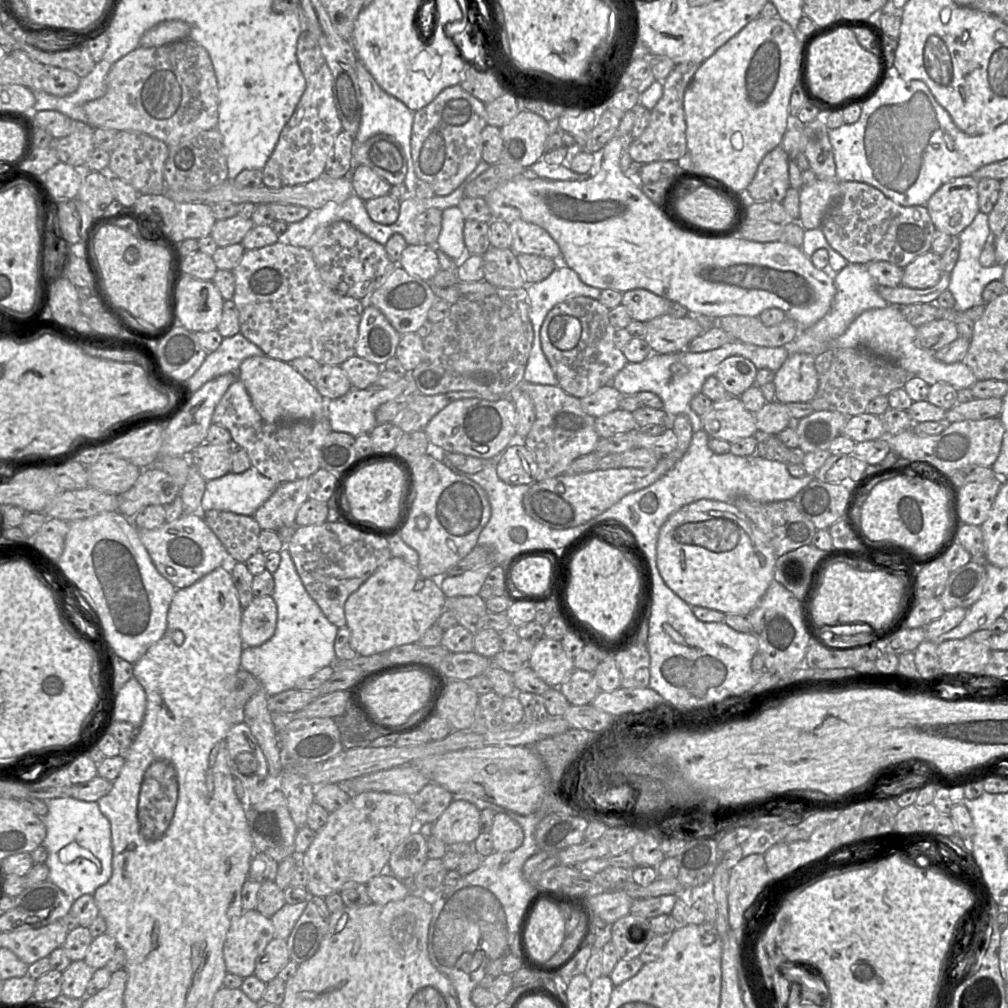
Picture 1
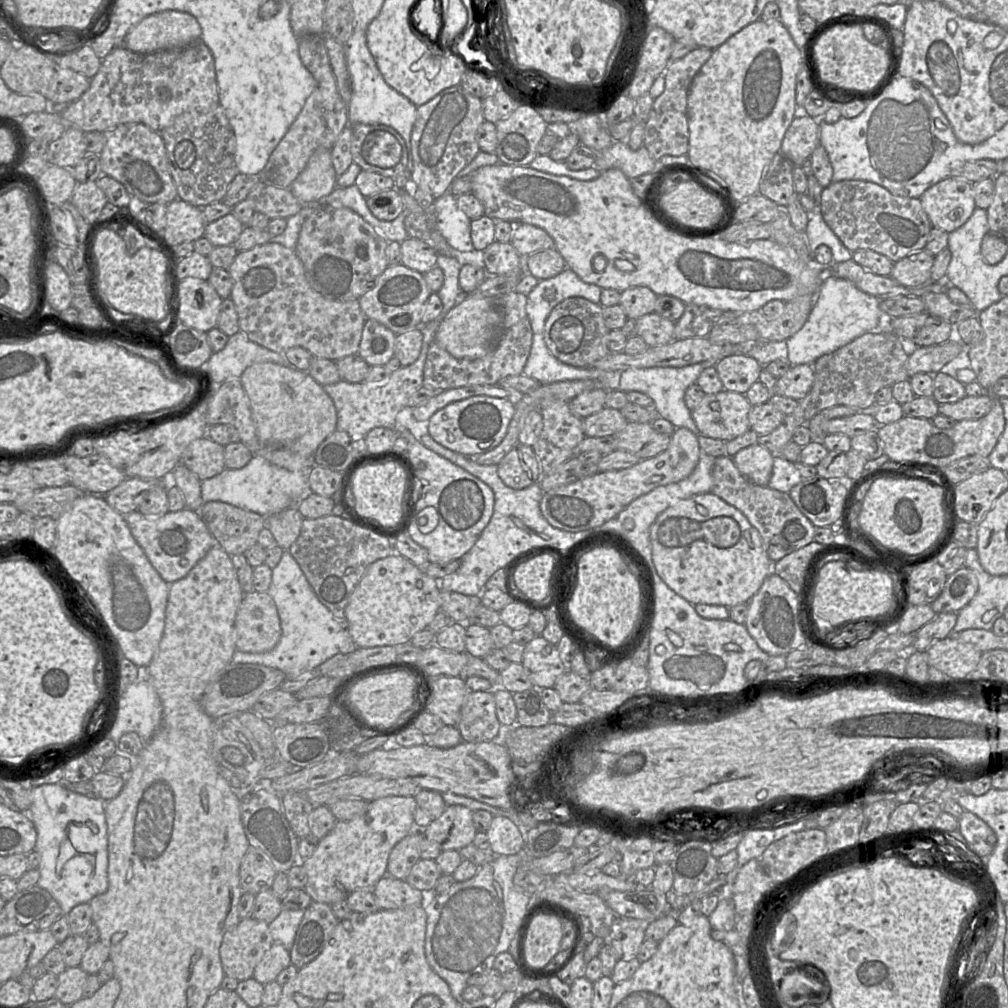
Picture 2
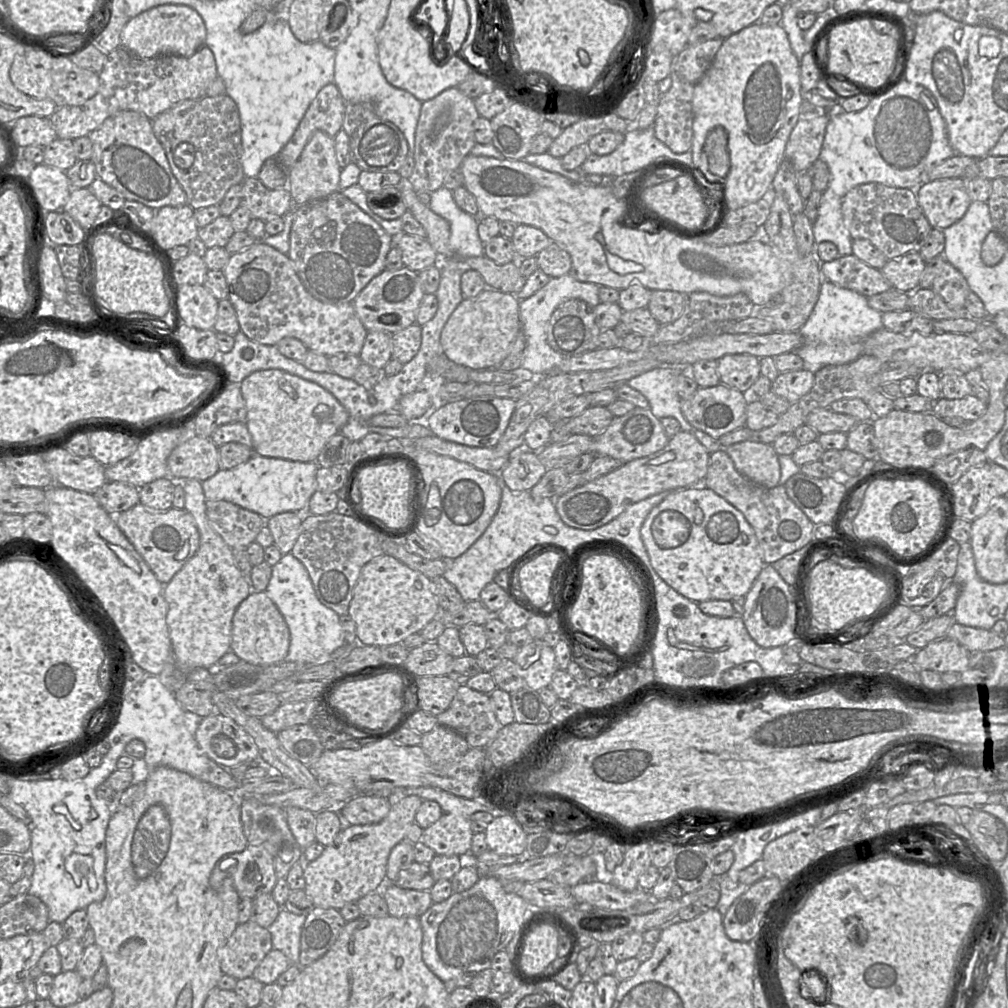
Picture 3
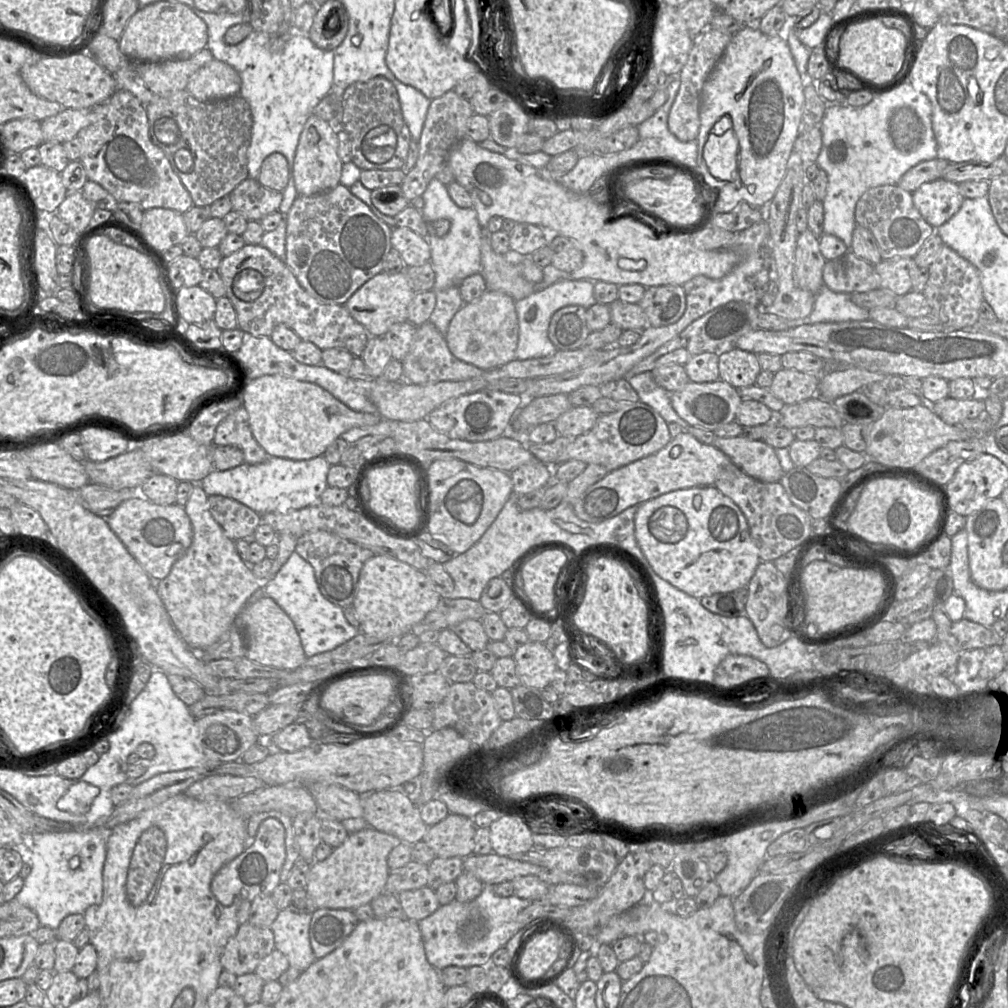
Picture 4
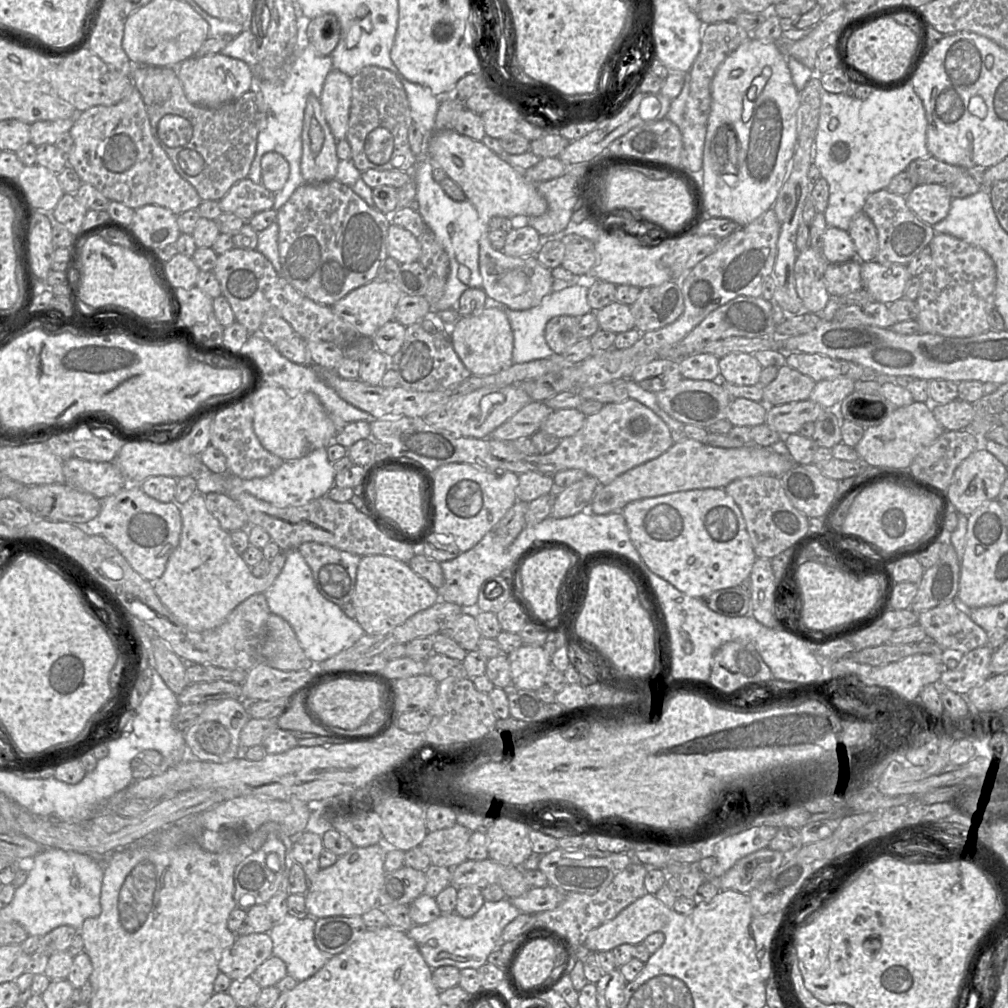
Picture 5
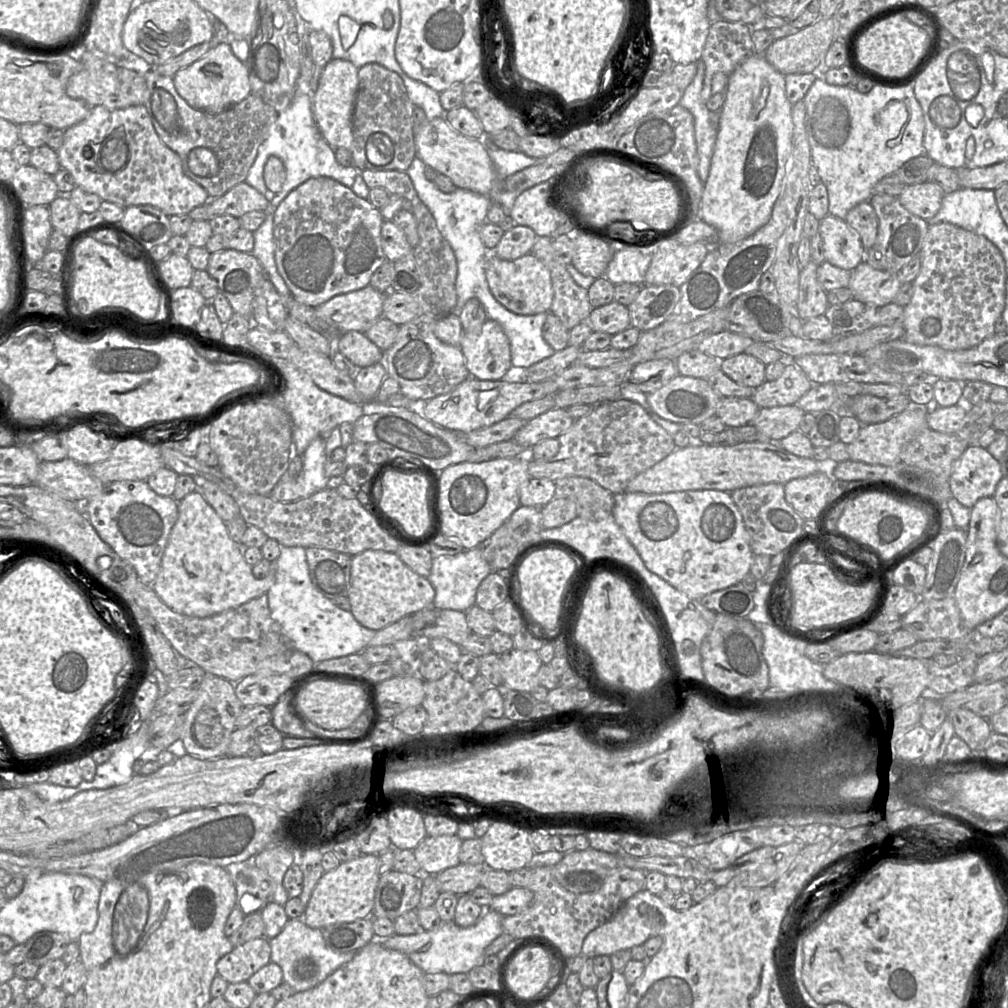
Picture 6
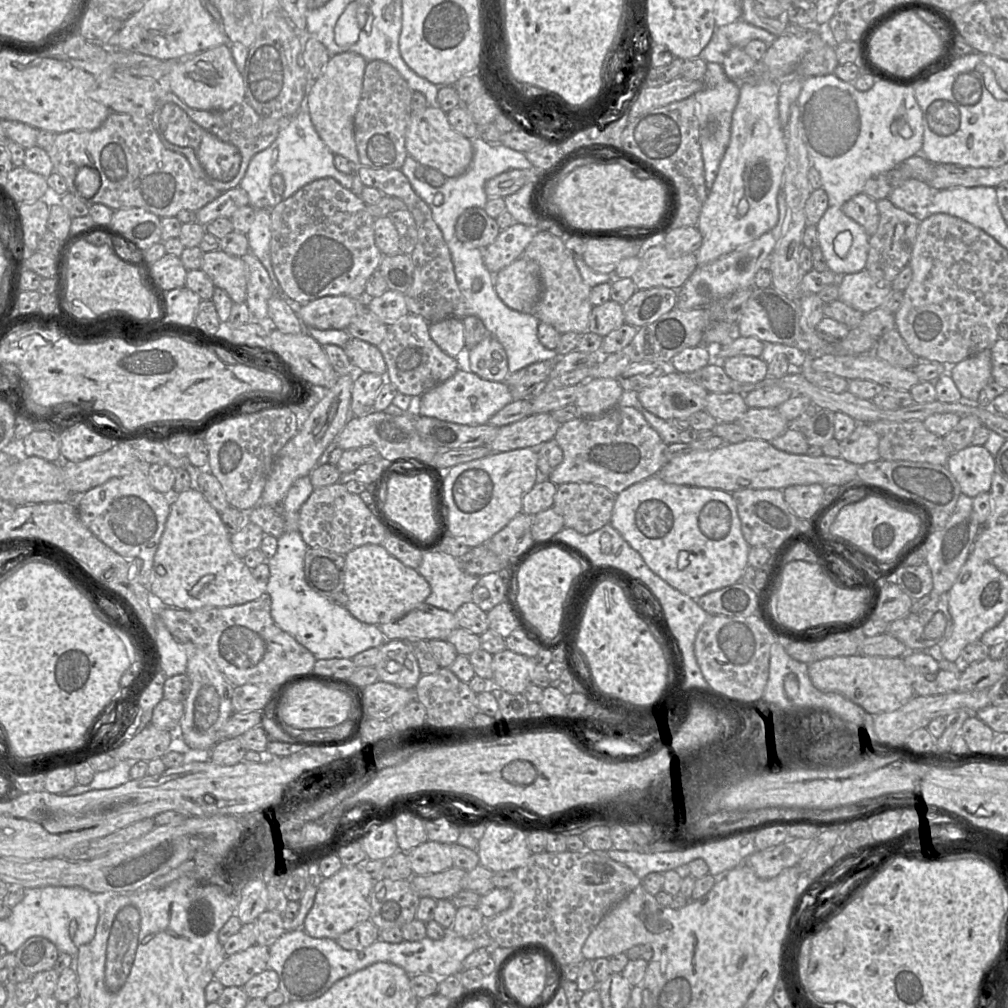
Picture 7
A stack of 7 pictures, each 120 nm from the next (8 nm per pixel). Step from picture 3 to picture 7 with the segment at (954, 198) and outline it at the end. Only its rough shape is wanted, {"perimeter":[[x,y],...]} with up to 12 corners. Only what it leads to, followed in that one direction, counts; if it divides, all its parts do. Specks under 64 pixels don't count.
{"perimeter":[[910,178],[888,199],[914,215],[931,203],[929,183]]}

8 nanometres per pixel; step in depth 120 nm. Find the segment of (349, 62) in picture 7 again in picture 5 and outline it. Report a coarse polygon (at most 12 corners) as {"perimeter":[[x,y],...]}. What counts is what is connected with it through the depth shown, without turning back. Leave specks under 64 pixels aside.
{"perimeter":[[332,69],[320,104],[337,141],[347,135],[351,78]]}

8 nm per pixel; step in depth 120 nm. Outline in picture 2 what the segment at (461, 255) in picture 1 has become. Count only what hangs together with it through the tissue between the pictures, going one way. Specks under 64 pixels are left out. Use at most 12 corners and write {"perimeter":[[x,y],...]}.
{"perimeter":[[449,191],[433,204],[435,227],[461,252],[474,250],[471,219]]}

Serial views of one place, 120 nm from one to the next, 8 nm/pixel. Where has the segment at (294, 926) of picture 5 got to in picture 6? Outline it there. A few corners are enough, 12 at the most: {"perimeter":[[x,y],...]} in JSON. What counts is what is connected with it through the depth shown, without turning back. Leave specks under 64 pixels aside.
{"perimeter":[[289,919],[269,939],[271,962],[296,992],[311,989],[356,951],[328,948],[322,929]]}

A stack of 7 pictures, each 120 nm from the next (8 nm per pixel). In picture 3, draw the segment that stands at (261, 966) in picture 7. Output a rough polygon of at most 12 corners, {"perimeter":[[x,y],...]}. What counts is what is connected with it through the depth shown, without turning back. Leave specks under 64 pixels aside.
{"perimeter":[[239,923],[219,948],[221,971],[251,977],[272,949],[267,928]]}

